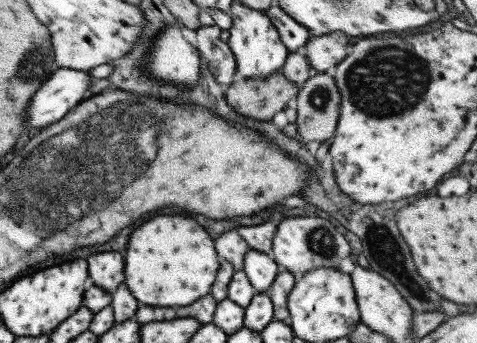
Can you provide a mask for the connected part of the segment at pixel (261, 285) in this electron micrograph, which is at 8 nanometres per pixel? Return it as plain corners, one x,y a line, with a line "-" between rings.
247,249
243,257
242,271
257,293
267,292
279,271
278,264
271,256
258,250

